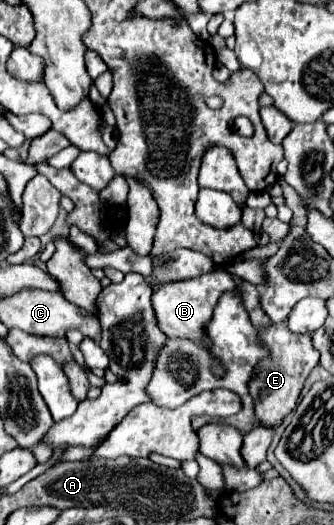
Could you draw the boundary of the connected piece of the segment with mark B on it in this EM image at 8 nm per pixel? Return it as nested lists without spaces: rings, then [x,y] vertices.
[[[217,270],[193,280],[161,286],[157,292],[153,292],[153,308],[159,320],[159,328],[169,338],[191,340],[203,348],[211,348],[211,340],[207,336],[207,322],[211,320],[213,310],[223,292],[235,292],[235,282],[231,280],[229,272],[217,272]]]

